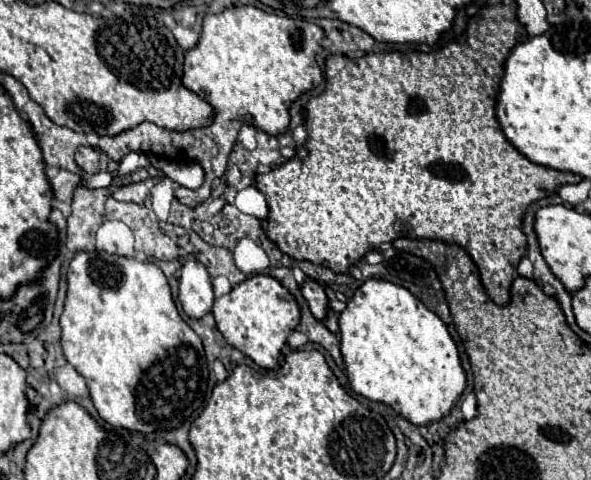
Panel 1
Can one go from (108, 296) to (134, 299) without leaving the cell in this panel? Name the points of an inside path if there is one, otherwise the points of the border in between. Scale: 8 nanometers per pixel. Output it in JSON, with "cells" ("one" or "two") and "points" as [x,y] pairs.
{"cells":"one","points":[[121,300]]}

